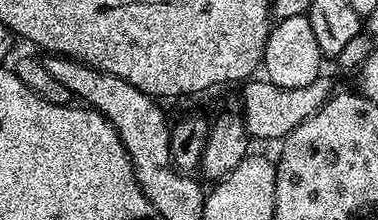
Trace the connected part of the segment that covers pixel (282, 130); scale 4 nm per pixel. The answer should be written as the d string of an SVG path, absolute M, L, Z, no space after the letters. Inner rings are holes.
M319 75L312 83L305 87L276 87L276 83L265 79L250 79L241 86L242 89L242 122L246 124L246 131L251 138L262 141L281 142L304 119L316 115L320 107L329 99L332 92L330 81L326 75Z

